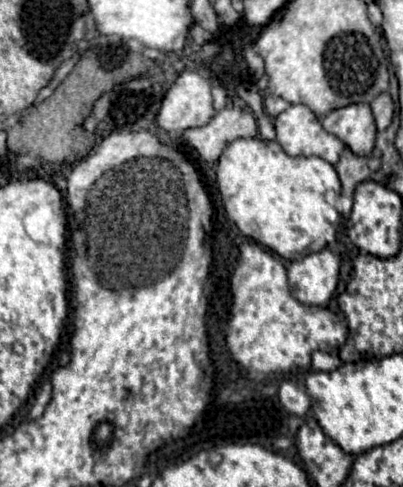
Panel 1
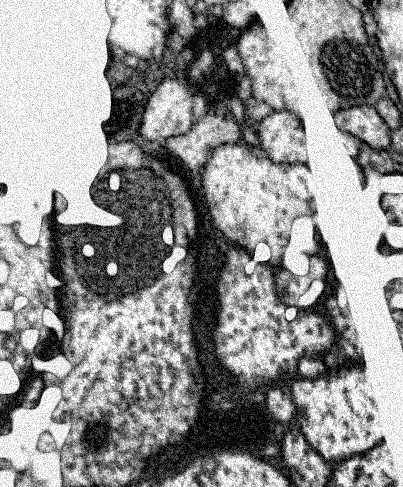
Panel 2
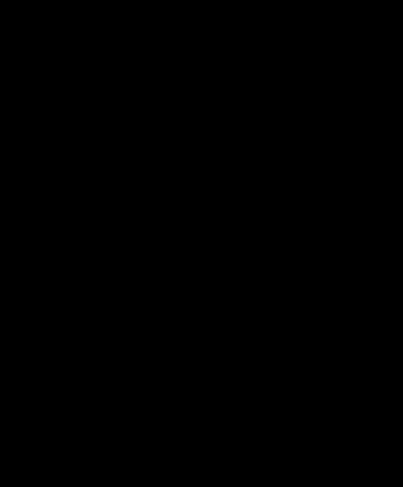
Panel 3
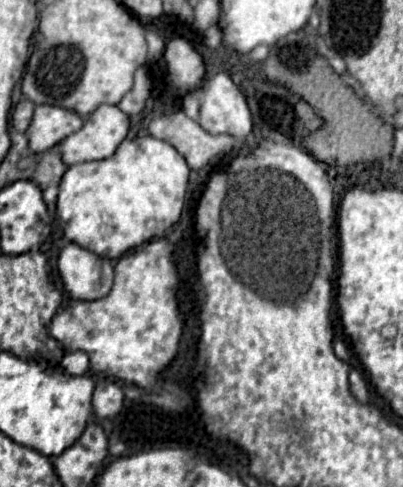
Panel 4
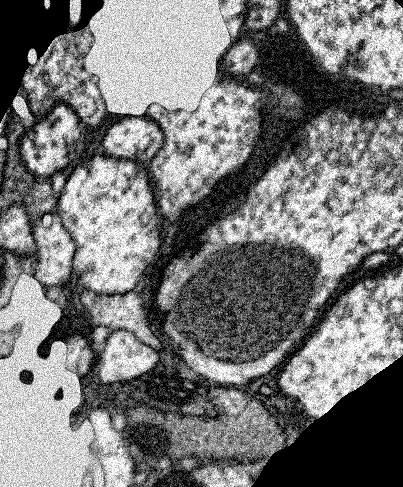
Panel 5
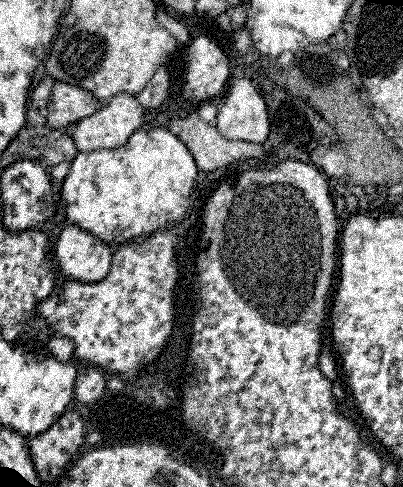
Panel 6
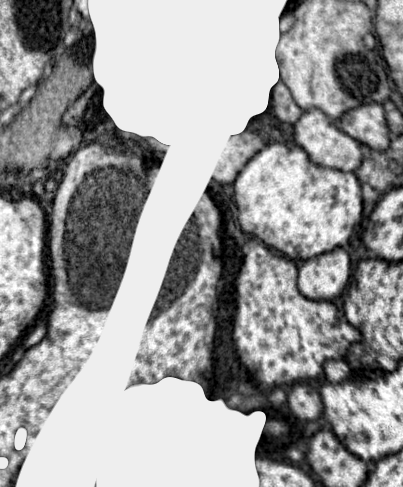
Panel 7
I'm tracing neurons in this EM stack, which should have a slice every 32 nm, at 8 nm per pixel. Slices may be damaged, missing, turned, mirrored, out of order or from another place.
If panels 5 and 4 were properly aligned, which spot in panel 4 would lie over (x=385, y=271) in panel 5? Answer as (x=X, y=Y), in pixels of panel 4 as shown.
(x=356, y=348)

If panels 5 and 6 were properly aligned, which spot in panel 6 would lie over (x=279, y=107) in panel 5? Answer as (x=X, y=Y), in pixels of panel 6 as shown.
(x=151, y=384)

